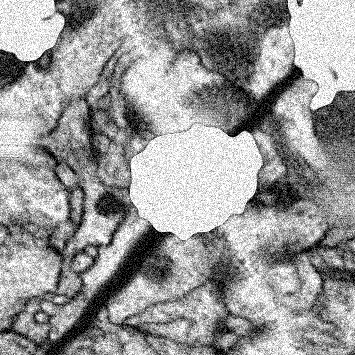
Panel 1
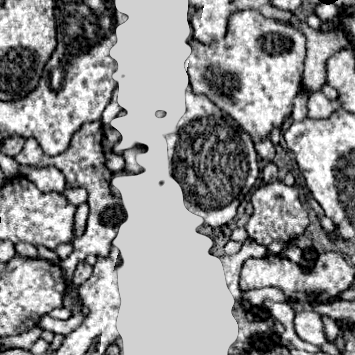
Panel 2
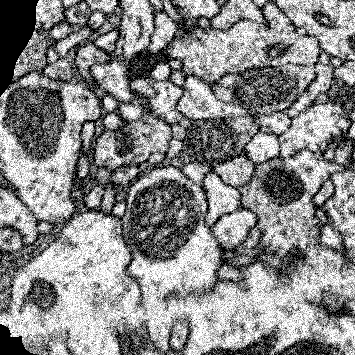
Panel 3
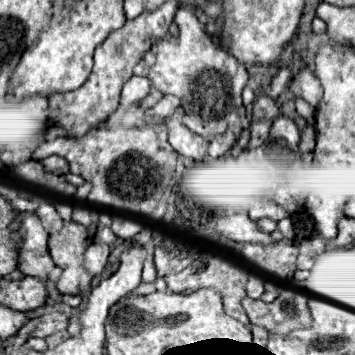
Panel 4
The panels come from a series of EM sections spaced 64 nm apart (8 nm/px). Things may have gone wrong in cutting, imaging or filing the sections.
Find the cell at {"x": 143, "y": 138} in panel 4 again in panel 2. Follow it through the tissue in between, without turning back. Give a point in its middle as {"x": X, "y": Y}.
{"x": 82, "y": 163}

